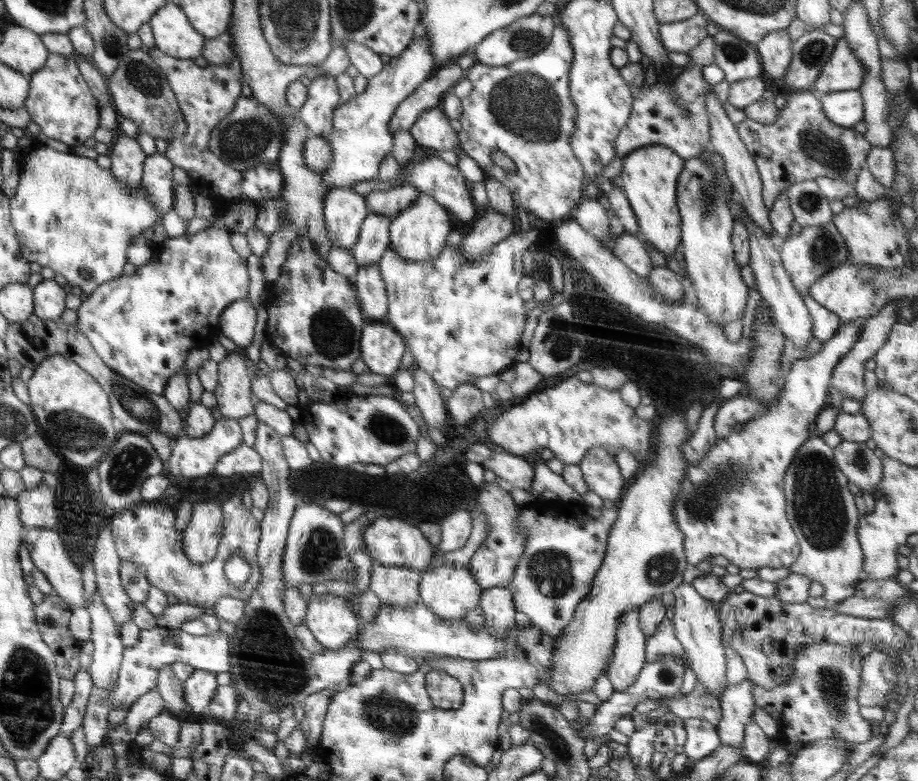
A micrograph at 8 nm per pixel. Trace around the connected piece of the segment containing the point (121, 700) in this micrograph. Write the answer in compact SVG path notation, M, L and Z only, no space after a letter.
M150 628L141 630L140 640L136 646L130 646L123 650L123 659L117 674L115 687L112 692L98 690L92 687L92 694L88 700L86 712L83 718L84 734L88 743L88 753L108 742L108 734L112 727L106 723L111 710L123 709L127 711L143 695L153 690L156 685L158 671L167 664L176 662L189 664L194 670L213 672L226 672L230 668L229 636L224 632L216 632L212 635L193 636L176 628Z

